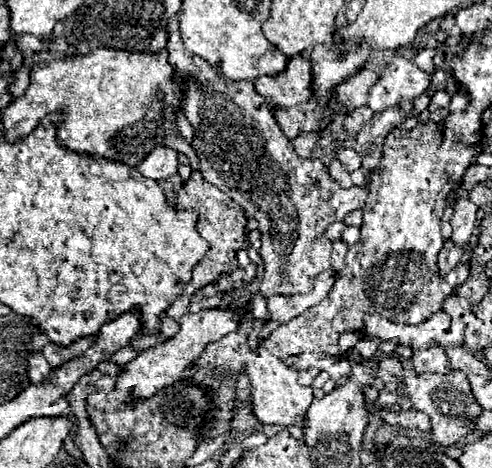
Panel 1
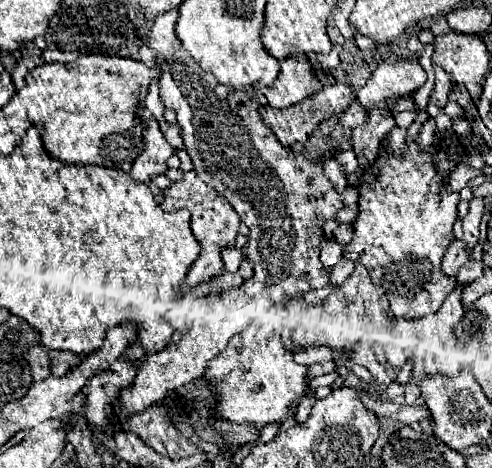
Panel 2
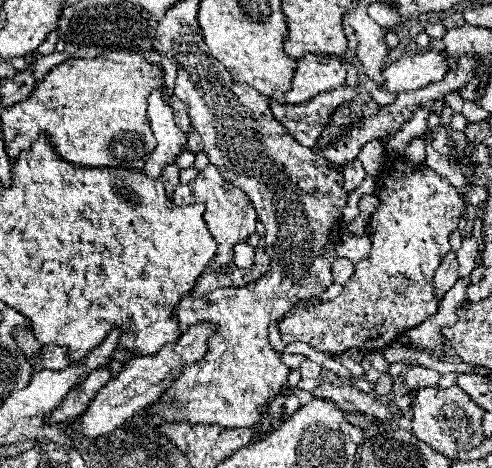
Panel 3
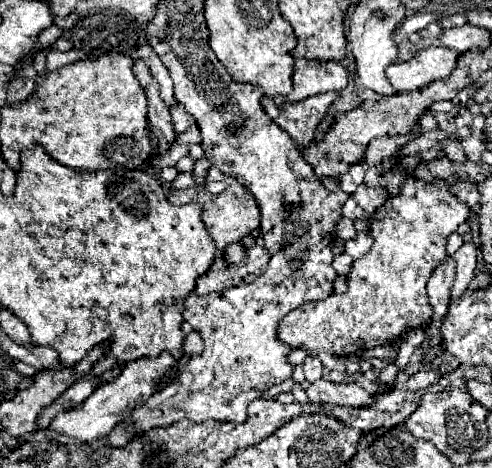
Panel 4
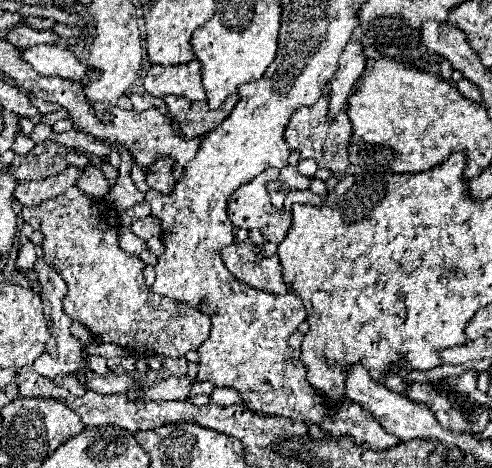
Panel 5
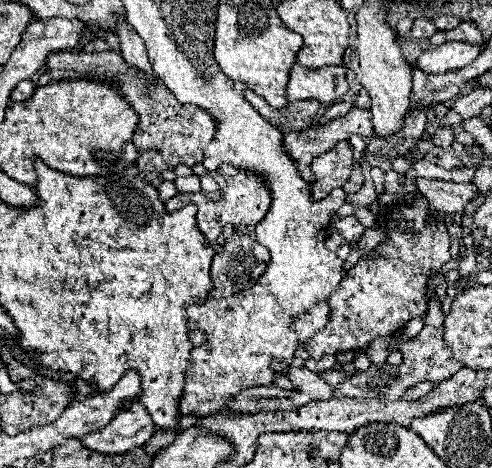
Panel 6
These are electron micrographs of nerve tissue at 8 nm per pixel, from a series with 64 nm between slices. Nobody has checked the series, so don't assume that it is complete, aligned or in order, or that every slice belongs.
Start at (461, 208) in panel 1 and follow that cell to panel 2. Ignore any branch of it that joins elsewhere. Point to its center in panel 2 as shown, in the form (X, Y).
(471, 224)

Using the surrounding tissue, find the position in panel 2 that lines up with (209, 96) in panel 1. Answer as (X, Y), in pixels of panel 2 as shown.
(201, 98)

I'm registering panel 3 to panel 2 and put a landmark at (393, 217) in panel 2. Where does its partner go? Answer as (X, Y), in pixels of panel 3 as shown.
(409, 213)

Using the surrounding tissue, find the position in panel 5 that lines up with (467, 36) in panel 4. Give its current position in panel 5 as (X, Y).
(24, 36)

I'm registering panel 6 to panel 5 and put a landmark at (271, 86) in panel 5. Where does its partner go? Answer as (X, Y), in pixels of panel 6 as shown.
(220, 86)

